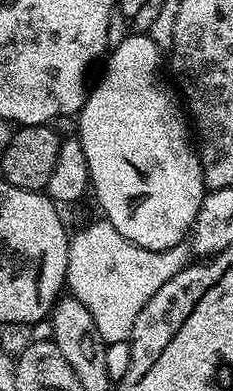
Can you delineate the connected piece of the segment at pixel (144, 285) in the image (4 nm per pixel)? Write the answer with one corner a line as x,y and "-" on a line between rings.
108,221
100,222
83,228
70,238
65,282
68,294
78,299
87,313
91,313
95,329
99,329
106,344
110,344
126,341
132,336
143,305
147,305
147,301
151,301
151,297
155,297
171,277
190,266
191,247
182,241
171,249
148,251
127,241
115,225

